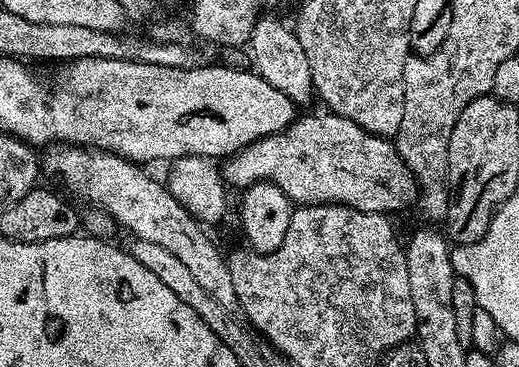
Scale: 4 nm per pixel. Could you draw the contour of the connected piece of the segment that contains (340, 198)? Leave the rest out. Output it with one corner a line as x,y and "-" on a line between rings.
326,112
324,116
298,116
283,131
233,154
220,166
226,186
244,191
257,181
270,181
298,206
349,205
386,215
416,202
417,182
390,138
369,133
337,113

